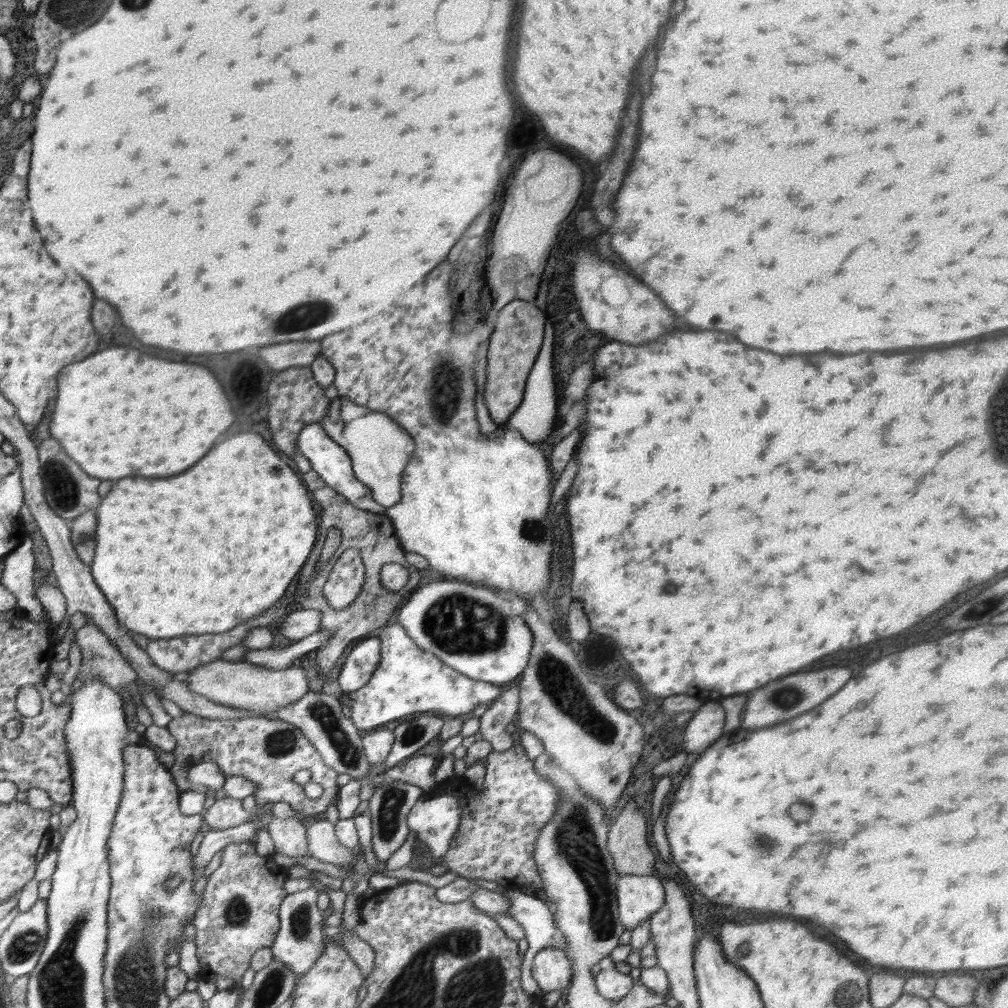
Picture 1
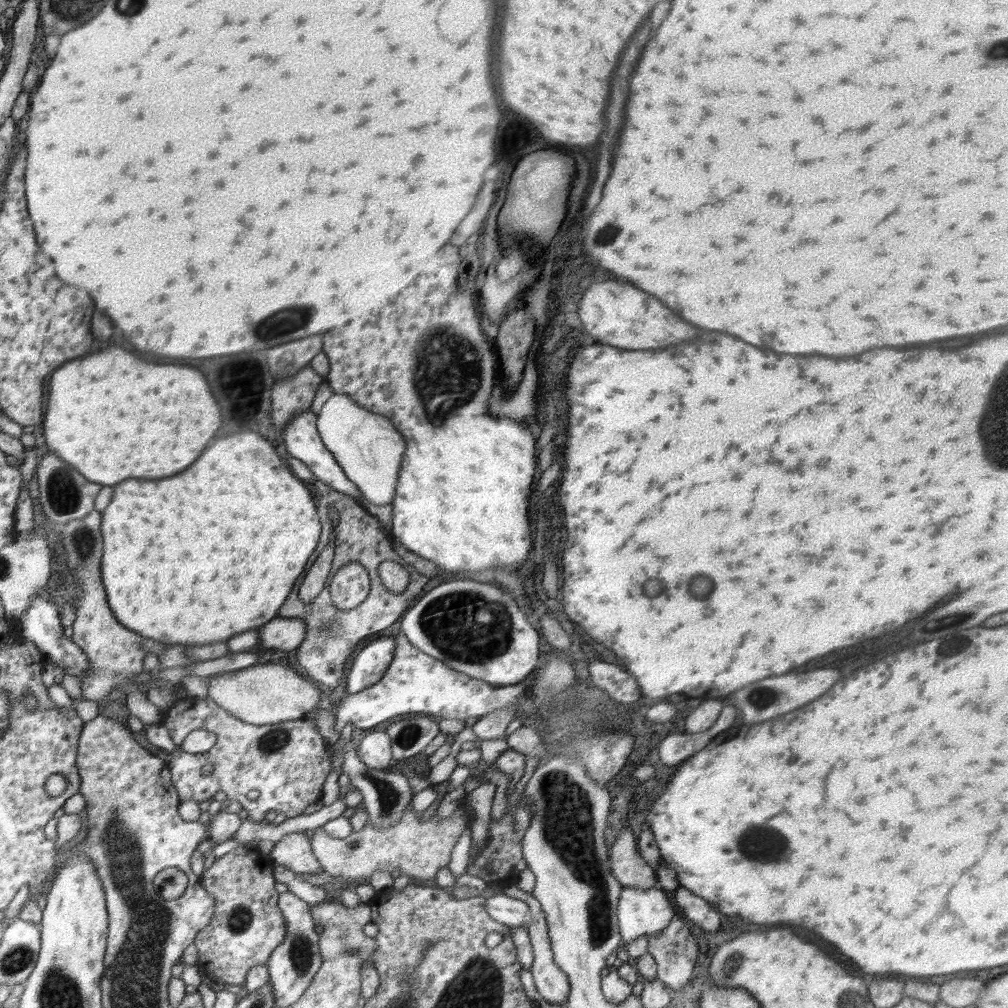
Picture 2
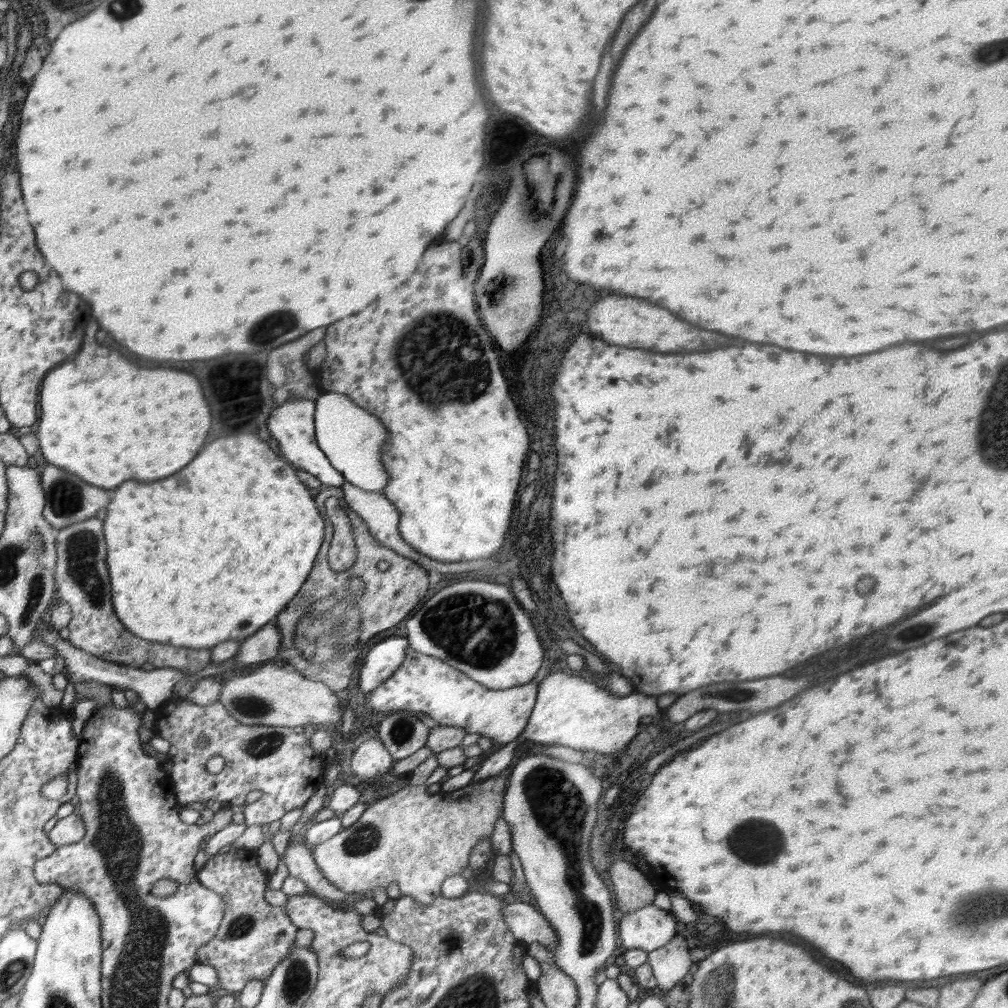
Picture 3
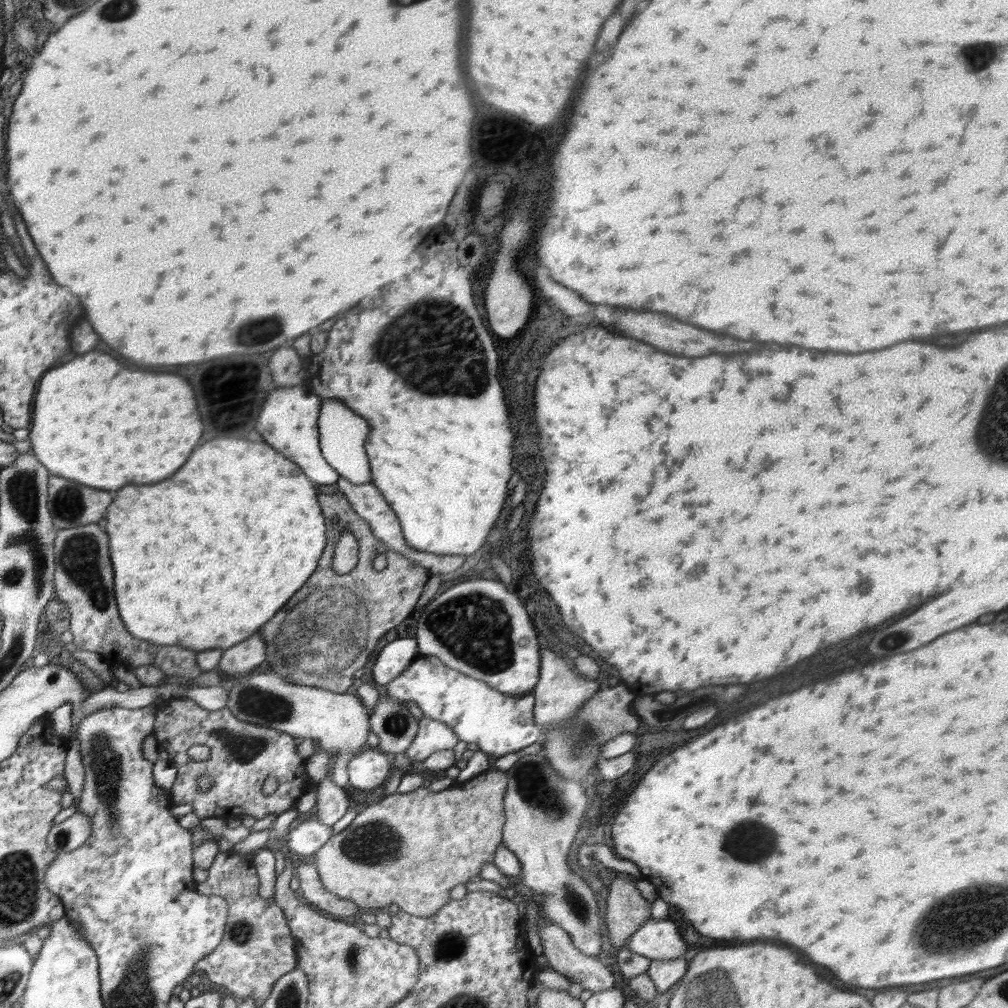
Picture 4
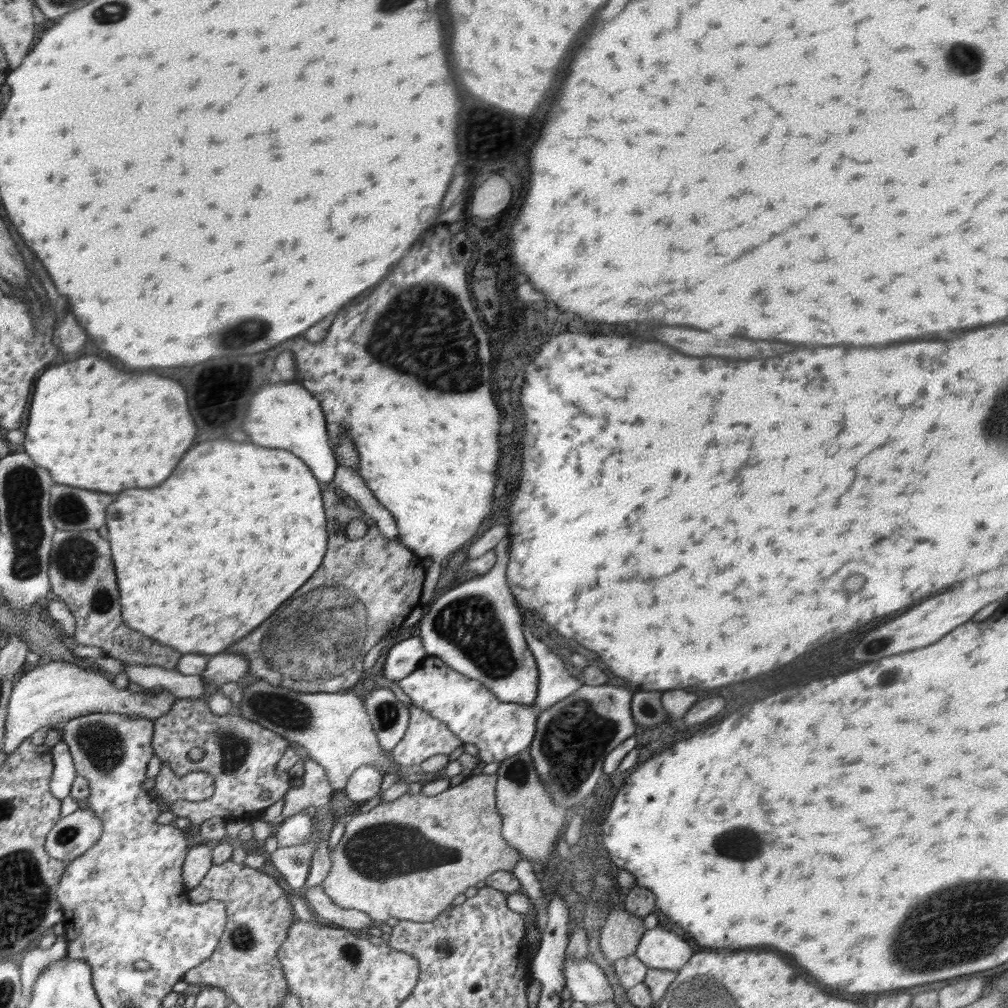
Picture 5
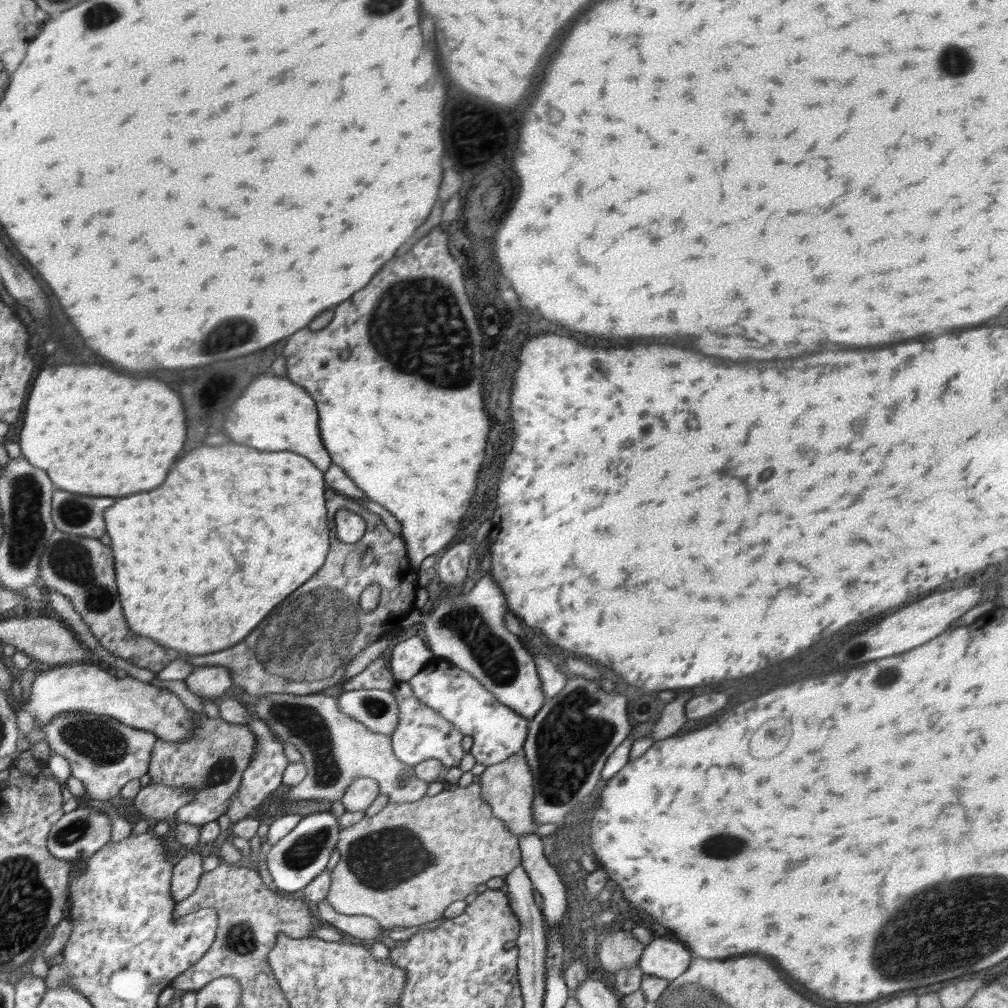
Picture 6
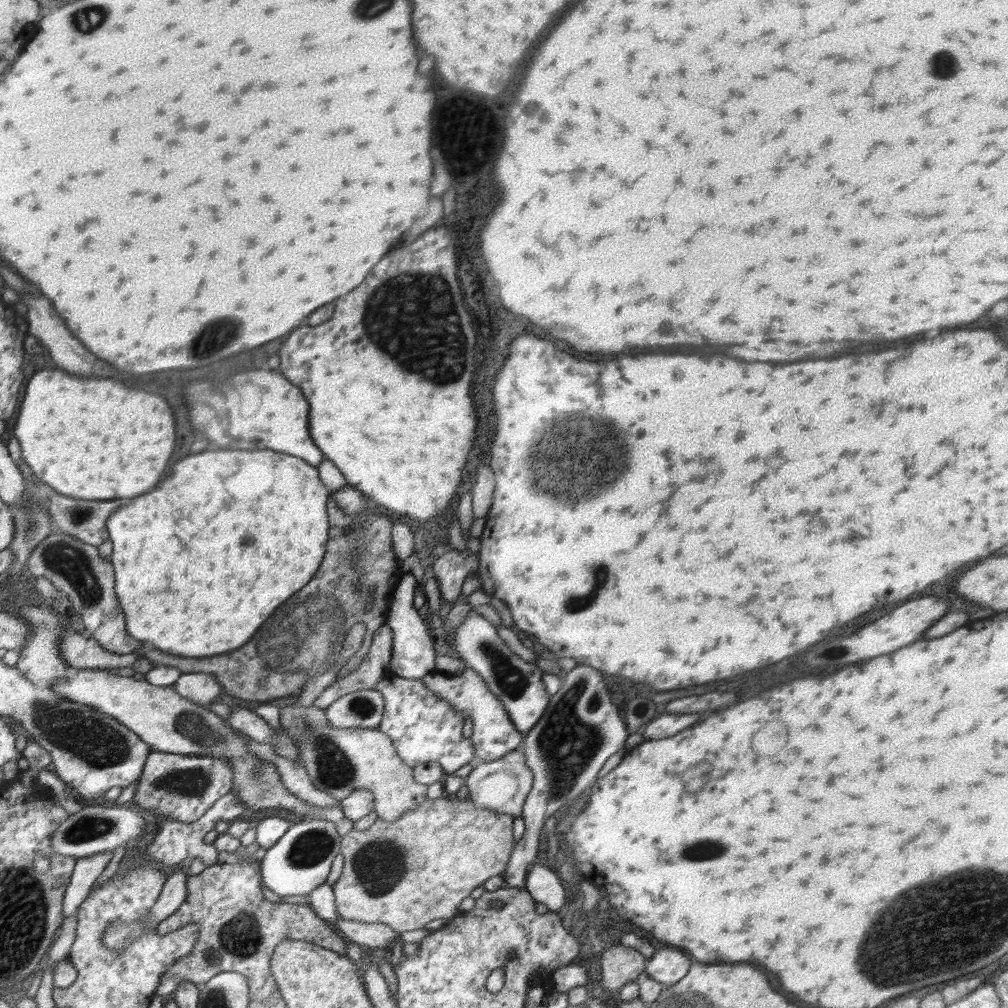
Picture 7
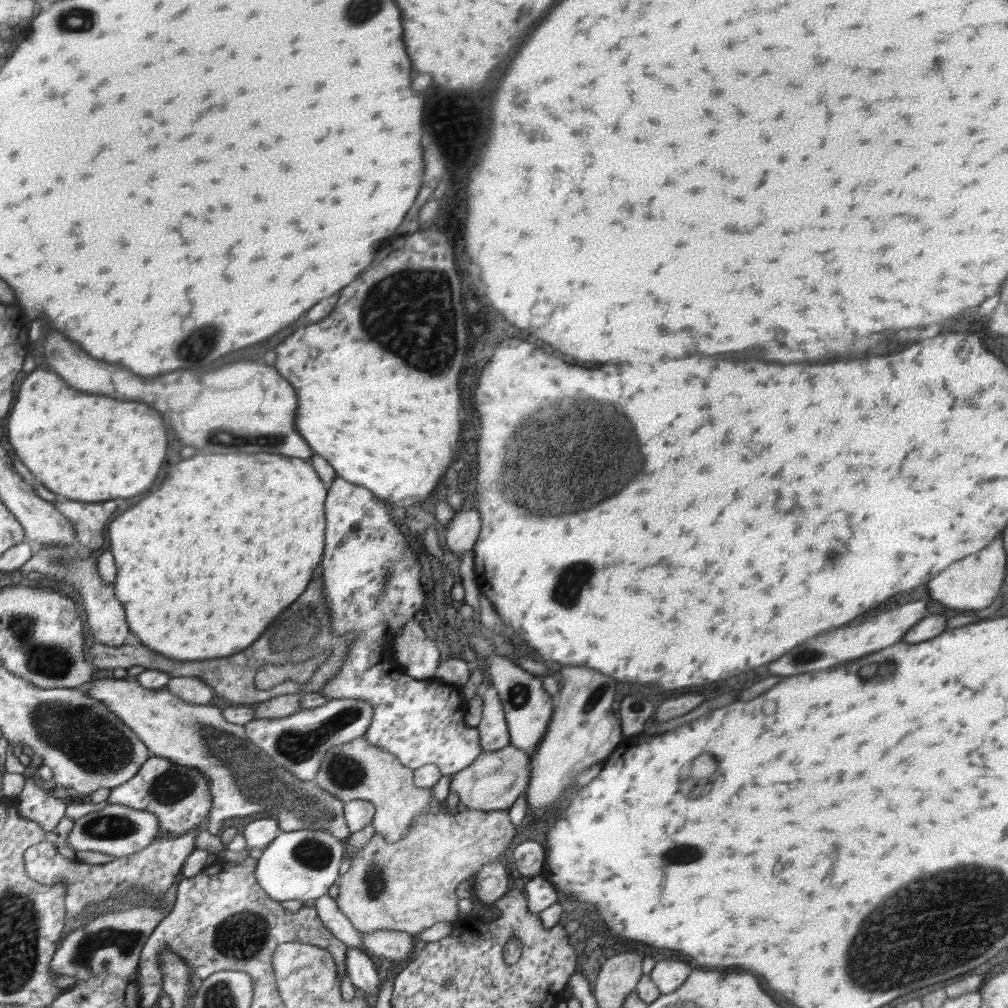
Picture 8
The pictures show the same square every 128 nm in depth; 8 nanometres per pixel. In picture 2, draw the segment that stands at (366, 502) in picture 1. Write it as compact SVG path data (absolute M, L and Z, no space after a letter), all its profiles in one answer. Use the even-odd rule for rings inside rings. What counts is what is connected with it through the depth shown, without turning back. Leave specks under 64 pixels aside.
M309 409L306 412L302 412L302 414L296 414L286 424L285 428L282 429L284 431L284 443L288 454L304 462L318 480L327 484L330 488L336 490L336 492L348 494L355 501L362 500L364 497L362 491L346 476L346 473L342 471L342 467L338 465L336 458L334 458L334 454L328 451L324 442L322 442L317 430L316 418L317 416L314 412Z

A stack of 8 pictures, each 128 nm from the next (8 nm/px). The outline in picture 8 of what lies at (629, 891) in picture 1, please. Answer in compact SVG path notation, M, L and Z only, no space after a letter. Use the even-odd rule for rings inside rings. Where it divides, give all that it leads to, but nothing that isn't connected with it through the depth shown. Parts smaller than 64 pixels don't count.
M662 960L655 964L649 977L658 987L660 994L668 994L678 989L692 971L688 964L680 960Z

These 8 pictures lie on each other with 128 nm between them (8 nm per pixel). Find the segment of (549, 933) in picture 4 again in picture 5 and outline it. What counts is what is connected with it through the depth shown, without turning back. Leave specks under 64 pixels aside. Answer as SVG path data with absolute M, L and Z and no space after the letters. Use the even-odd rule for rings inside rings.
M564 958L564 980L572 999L592 1003L604 1003L614 998L612 986L602 968L585 958L582 961Z

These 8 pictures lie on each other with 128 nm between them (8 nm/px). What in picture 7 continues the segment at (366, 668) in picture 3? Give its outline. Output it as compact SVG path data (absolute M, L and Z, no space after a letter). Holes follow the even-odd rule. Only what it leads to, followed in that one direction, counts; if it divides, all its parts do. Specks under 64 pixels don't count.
M411 573L403 575L392 594L390 606L388 606L388 618L386 618L386 624L394 633L389 670L400 678L408 680L421 679L435 667L434 642L422 621L423 617L418 615L418 611L413 605L414 594L416 594L418 586L418 581Z

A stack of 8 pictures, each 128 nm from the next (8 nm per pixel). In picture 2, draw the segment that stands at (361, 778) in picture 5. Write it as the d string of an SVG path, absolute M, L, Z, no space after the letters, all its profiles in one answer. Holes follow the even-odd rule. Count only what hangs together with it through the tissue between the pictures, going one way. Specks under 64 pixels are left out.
M384 730L367 734L358 746L358 757L373 769L388 769L392 760L391 742Z

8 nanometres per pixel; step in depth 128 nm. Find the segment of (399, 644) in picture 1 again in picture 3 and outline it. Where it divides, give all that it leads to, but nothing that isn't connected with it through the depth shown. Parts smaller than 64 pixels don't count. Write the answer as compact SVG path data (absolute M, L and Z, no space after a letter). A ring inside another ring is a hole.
M408 646L398 670L366 696L364 710L372 716L386 716L394 710L423 712L440 725L466 729L466 734L480 733L480 736L488 736L492 739L492 745L502 748L524 731L535 705L538 686L548 674L549 668L543 663L528 683L504 690L489 689L442 662L440 658L422 654Z

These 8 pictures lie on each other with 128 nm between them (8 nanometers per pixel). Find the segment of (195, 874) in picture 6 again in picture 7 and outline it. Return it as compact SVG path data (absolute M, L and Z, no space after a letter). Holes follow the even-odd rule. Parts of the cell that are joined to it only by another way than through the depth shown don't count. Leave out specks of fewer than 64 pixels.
M186 863L179 865L168 881L165 882L155 906L149 913L151 918L142 925L135 923L134 925L111 925L108 929L104 929L102 942L104 947L108 949L126 949L138 935L146 933L148 929L156 928L162 921L171 916L188 898L188 871L186 871Z

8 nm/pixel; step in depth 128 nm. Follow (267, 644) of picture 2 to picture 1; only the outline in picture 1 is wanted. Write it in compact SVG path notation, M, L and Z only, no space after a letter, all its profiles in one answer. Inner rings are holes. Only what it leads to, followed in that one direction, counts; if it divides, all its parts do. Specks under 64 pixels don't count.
M300 609L294 610L280 626L276 626L274 632L284 635L284 638L292 642L310 636L310 634L320 629L320 620L322 620L322 611L318 609Z

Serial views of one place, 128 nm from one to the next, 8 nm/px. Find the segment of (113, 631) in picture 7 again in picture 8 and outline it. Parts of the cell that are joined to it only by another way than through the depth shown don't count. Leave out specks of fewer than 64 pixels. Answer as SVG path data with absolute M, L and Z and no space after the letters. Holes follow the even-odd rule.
M76 542L70 545L56 545L46 543L35 546L32 557L27 564L18 570L18 575L30 573L45 574L52 580L62 580L64 584L72 584L86 610L86 622L90 626L90 632L96 641L106 646L122 646L126 642L126 636L130 634L127 618L124 618L124 606L114 598L114 586L108 582L102 582L96 560L90 555L84 555L82 548Z

